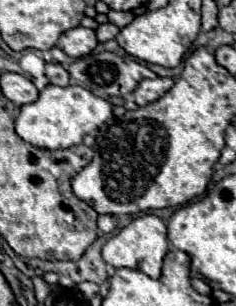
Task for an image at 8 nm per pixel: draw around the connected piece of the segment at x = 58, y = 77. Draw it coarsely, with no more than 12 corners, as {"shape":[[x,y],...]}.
{"shape":[[57,62],[47,64],[47,78],[55,86],[71,84],[69,72]]}

